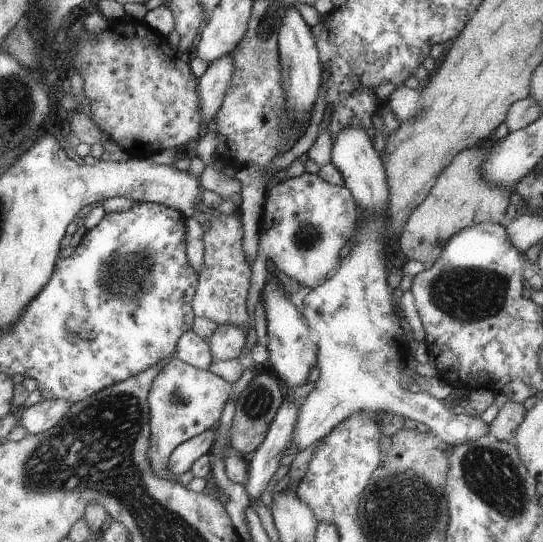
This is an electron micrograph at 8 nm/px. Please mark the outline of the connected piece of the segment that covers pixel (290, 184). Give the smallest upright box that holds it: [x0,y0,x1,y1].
[248,171,358,324]

